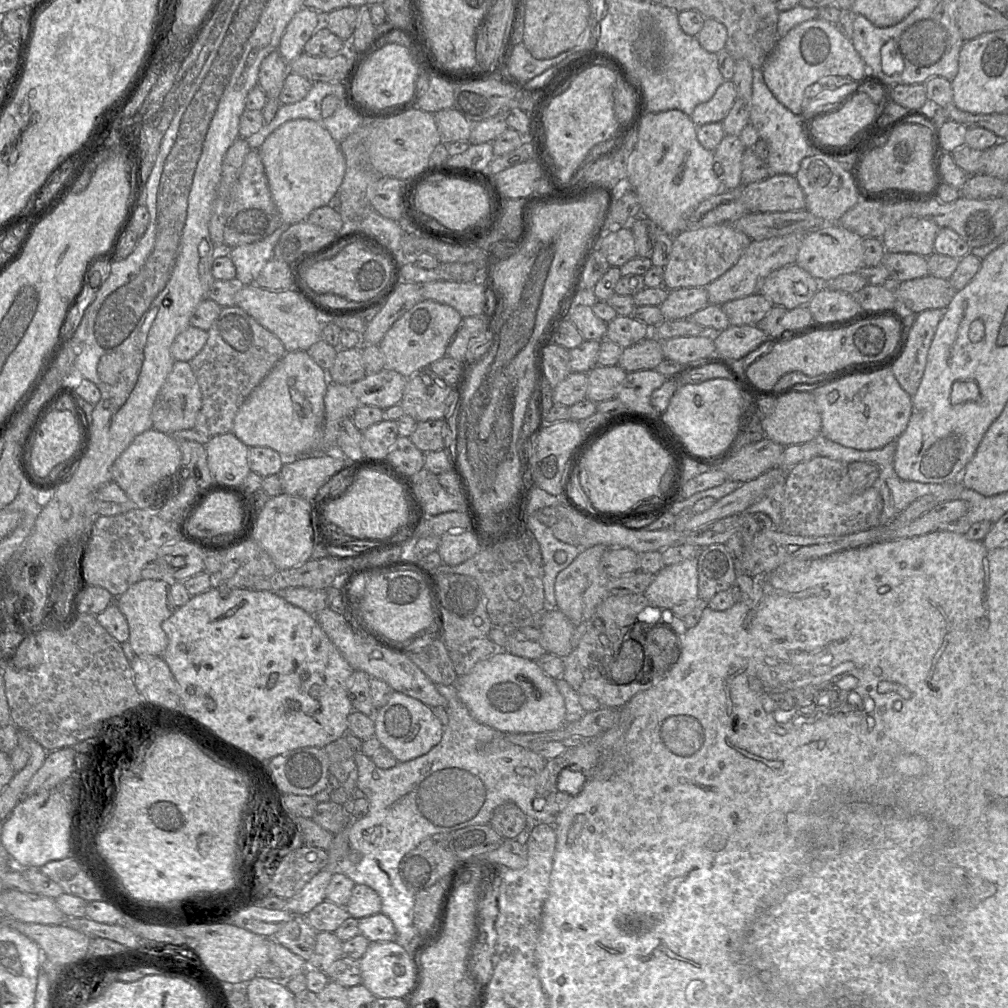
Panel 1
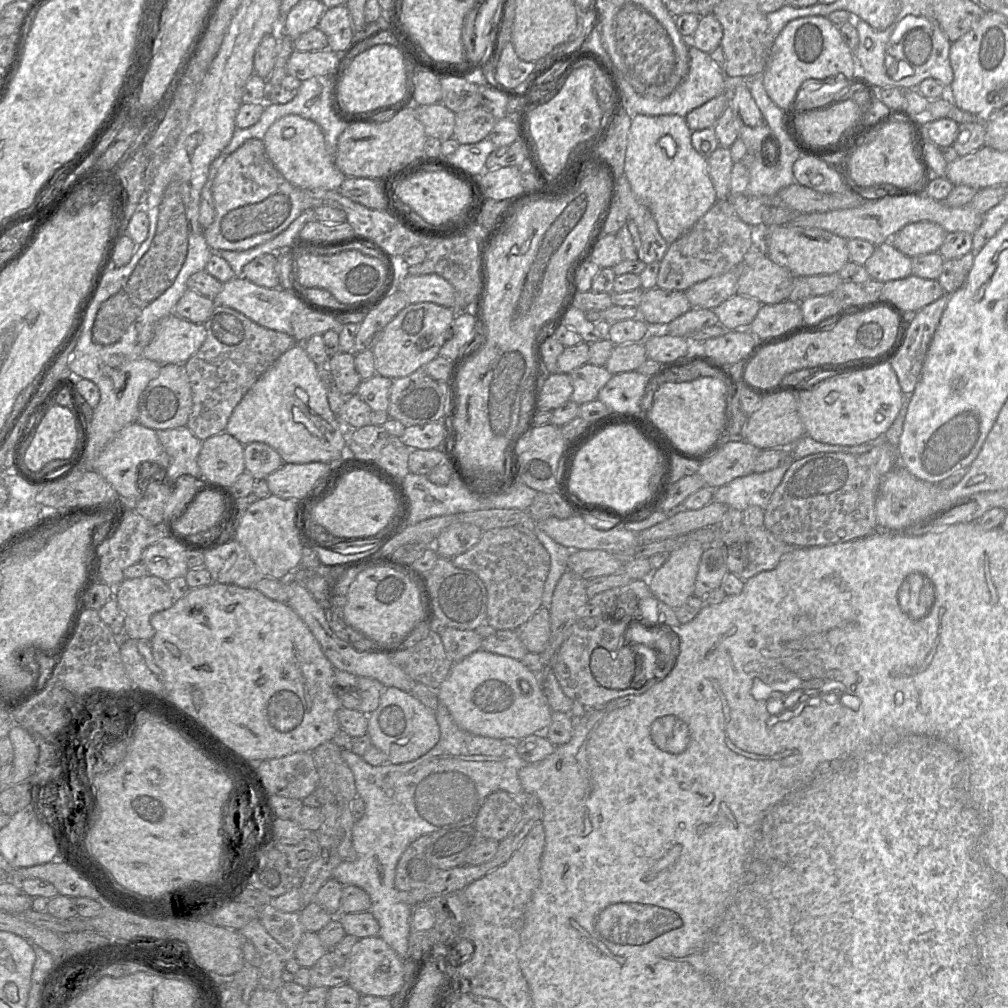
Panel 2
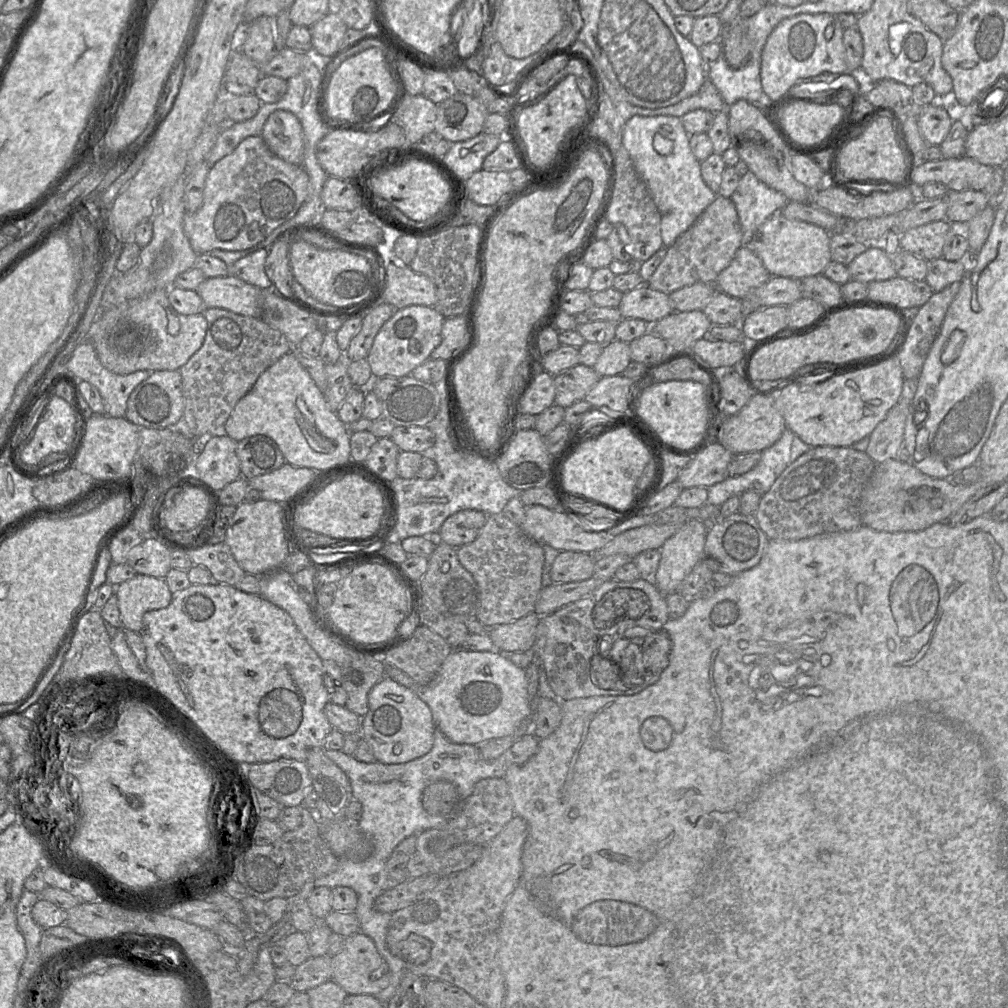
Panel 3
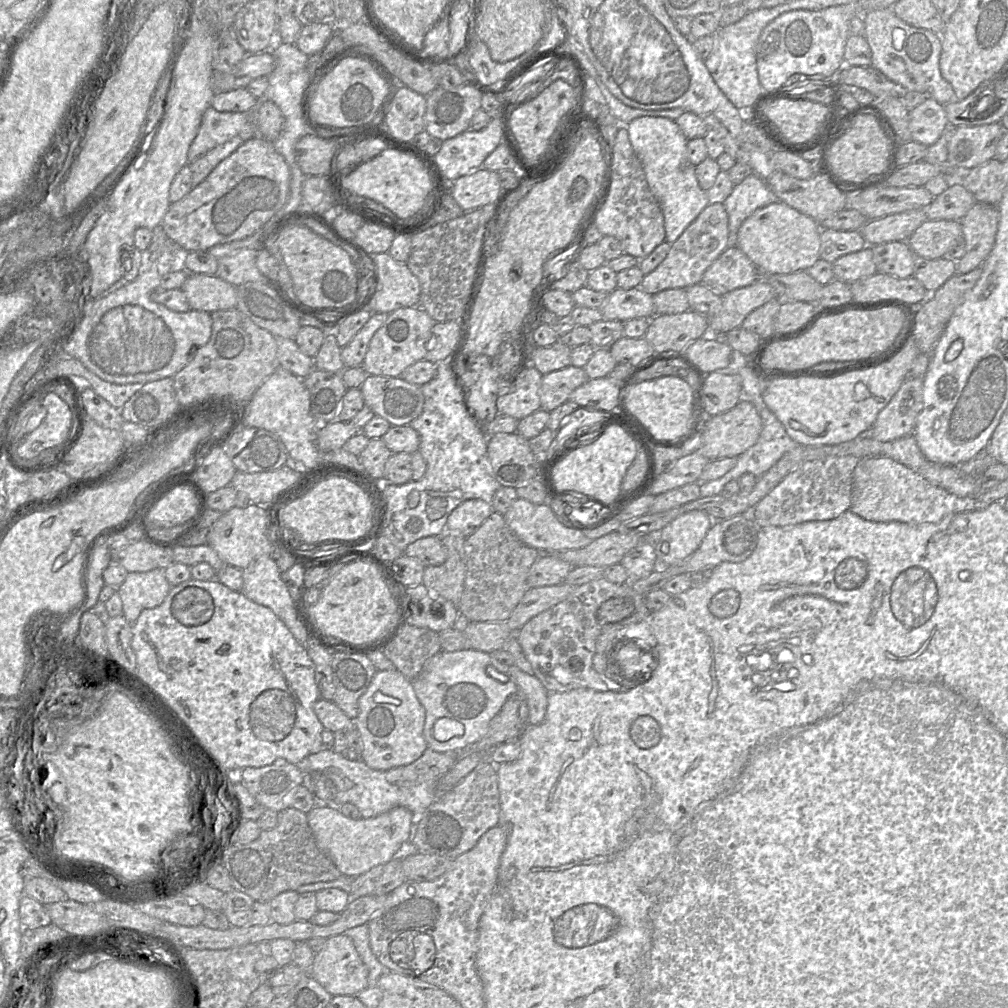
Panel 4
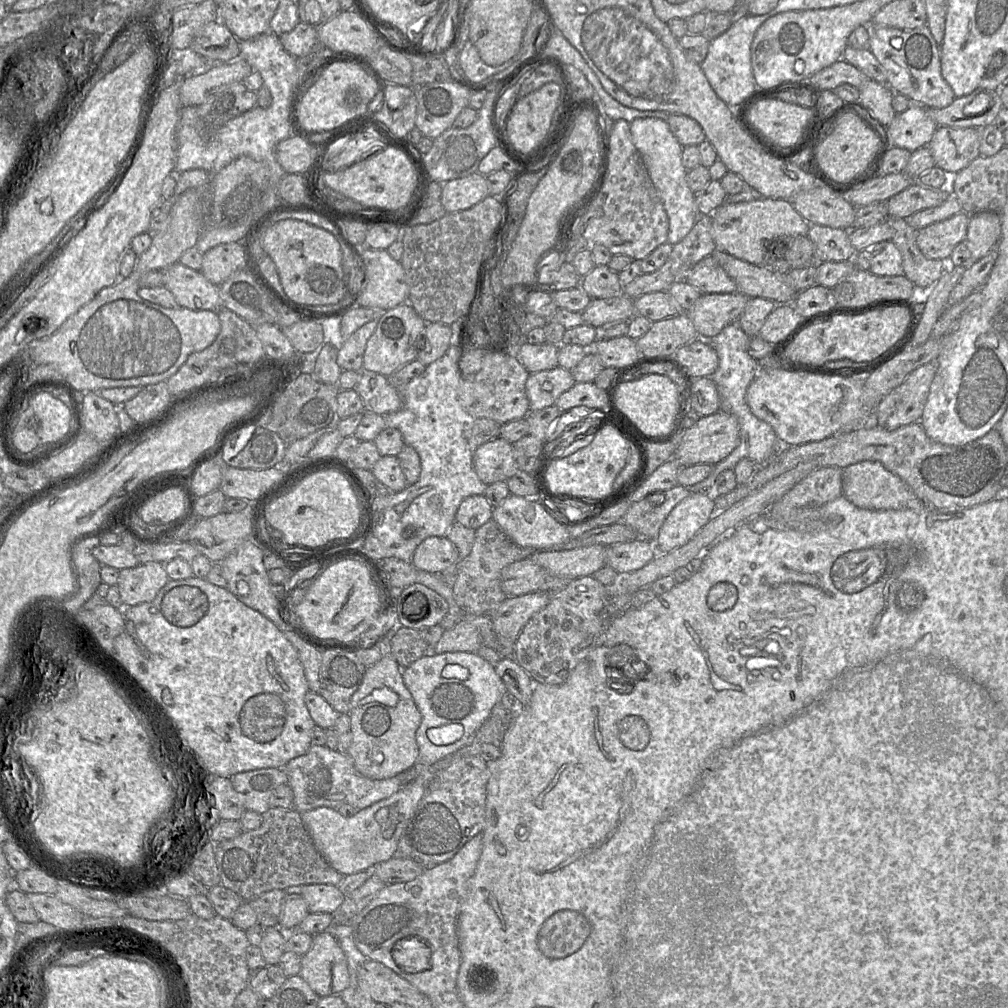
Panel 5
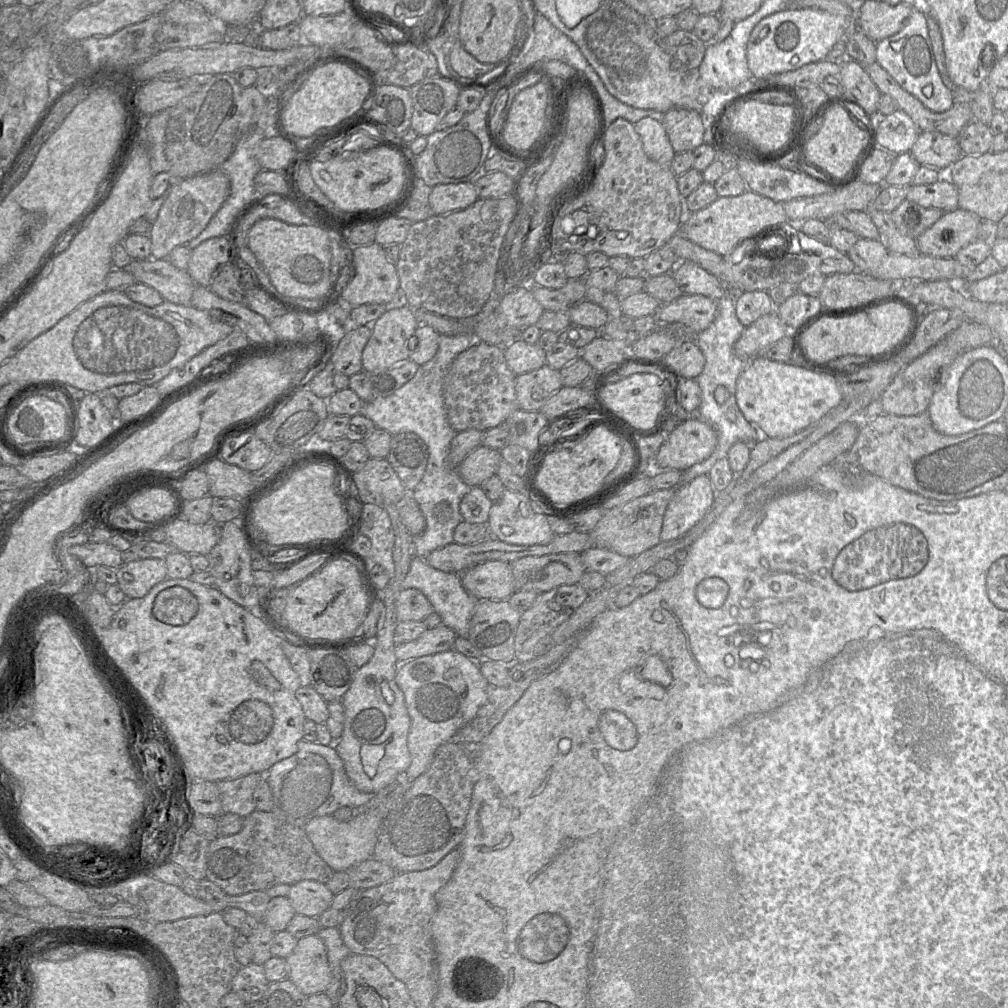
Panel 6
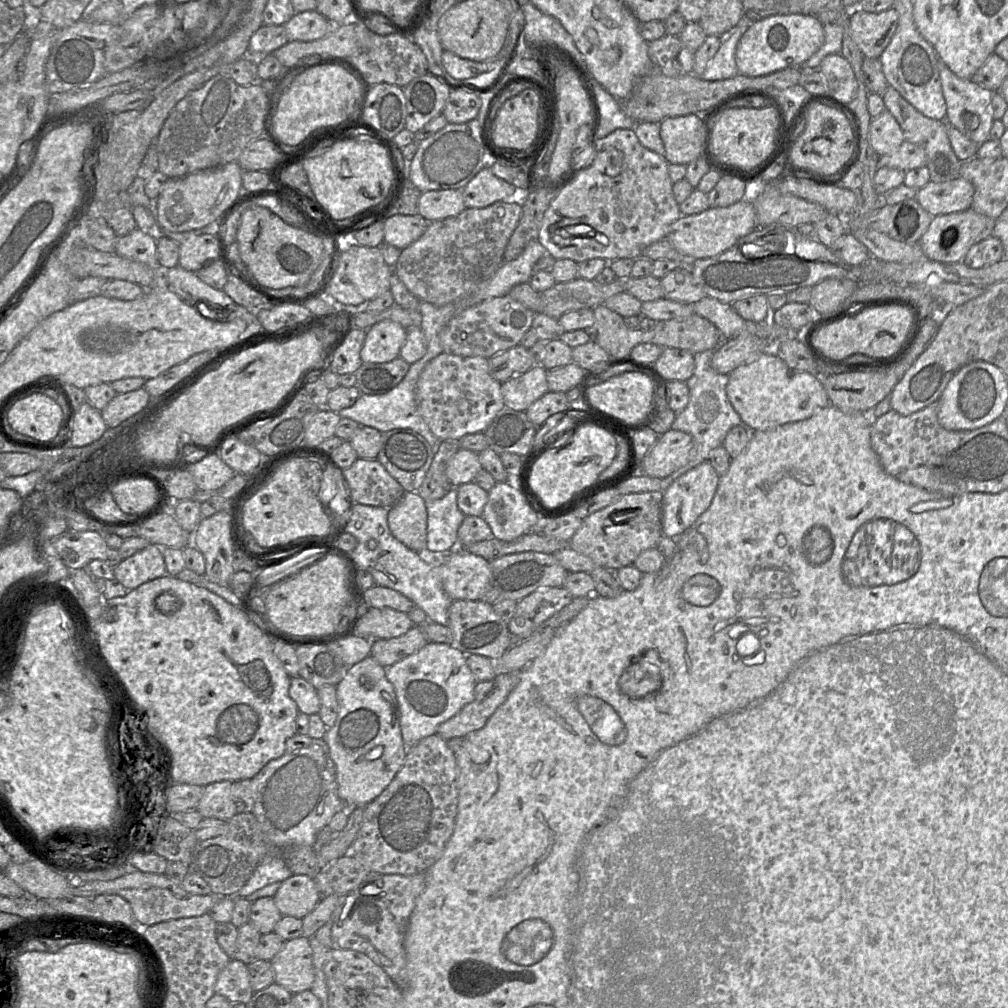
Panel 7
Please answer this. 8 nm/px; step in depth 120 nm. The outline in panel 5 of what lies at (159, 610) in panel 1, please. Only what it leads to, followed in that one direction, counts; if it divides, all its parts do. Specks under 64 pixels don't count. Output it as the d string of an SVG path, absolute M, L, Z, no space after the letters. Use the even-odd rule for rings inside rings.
M148 562L119 571L117 588L123 607L151 602L168 583L165 564Z

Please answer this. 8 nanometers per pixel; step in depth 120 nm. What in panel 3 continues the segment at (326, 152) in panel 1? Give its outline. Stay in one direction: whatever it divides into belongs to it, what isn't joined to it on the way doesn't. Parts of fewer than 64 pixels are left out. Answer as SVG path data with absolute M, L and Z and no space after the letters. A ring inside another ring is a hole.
M285 110L272 112L263 126L261 137L276 156L302 166L303 129L293 113Z

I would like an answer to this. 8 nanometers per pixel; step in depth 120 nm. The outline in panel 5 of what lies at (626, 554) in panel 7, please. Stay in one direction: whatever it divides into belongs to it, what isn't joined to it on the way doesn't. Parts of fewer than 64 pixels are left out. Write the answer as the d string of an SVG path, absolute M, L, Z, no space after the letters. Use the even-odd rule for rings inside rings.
M681 485L647 495L633 502L622 519L637 534L636 540L654 541L665 519L673 508L690 494Z

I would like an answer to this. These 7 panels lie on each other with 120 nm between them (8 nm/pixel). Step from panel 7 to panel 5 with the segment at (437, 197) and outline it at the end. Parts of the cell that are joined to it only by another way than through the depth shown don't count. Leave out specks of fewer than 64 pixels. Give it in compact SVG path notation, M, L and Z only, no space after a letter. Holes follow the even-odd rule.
M478 171L442 184L441 203L447 213L471 208L489 196L488 180Z

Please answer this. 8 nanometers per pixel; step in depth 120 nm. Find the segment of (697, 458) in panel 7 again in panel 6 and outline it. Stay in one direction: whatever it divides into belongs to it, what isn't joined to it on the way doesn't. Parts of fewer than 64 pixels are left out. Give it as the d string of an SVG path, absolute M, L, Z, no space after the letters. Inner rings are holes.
M726 296L718 301L716 317L710 326L694 336L695 342L705 357L705 366L696 378L701 389L701 401L698 410L692 416L699 417L716 431L718 443L707 459L682 471L681 483L689 482L700 475L708 475L714 464L728 455L734 443L743 441L752 445L761 438L769 438L764 437L760 428L744 417L736 401L737 379L748 362L734 354L733 345L745 328L737 318L734 297Z

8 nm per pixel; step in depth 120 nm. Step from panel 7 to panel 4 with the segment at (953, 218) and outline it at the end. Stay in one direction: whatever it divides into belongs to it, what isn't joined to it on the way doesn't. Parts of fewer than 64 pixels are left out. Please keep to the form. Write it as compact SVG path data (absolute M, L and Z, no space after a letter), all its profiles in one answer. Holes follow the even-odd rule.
M926 220L908 238L911 250L922 258L942 258L953 242L962 235L960 221Z

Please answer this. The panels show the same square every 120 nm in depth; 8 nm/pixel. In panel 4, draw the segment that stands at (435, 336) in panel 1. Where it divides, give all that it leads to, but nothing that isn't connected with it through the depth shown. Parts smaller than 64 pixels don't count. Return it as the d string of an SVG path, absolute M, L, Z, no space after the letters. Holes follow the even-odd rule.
M419 306L402 307L389 313L370 340L362 368L368 375L400 377L406 368L424 359L435 323Z

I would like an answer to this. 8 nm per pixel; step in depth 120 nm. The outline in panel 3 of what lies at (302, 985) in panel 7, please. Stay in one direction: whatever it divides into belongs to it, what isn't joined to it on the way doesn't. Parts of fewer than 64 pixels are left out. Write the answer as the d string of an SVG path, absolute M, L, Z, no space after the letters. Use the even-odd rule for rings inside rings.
M358 932L345 937L341 951L332 957L332 980L340 985L348 995L375 996L390 984L390 970L373 940Z

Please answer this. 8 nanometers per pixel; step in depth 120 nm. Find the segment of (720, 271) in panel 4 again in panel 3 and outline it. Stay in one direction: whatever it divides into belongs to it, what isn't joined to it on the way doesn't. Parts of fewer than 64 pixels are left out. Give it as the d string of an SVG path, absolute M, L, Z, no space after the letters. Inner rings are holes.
M741 246L730 264L716 278L716 289L742 299L752 289L766 283L772 276L749 246Z

